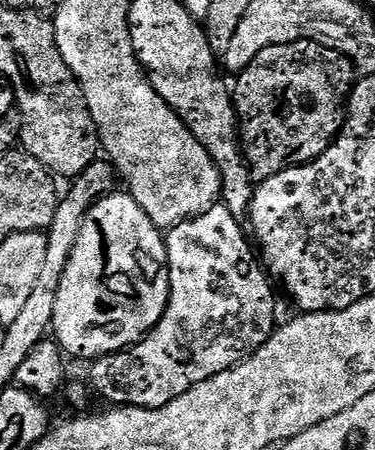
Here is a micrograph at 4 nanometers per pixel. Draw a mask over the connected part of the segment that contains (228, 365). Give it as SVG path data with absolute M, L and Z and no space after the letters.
M220 201L214 203L213 206L207 208L203 213L196 215L194 219L188 219L179 225L168 228L165 235L165 248L167 249L167 257L169 258L169 300L165 306L163 317L137 343L131 344L124 351L111 352L110 355L94 359L88 364L88 386L92 390L94 387L109 402L106 404L124 405L127 407L162 407L171 401L175 401L175 397L183 397L183 393L187 393L187 389L191 389L211 377L215 377L219 373L229 371L235 364L240 363L242 359L249 358L253 352L258 351L269 340L269 336L275 330L273 314L277 311L276 305L273 304L274 284L271 282L270 276L267 274L264 266L259 262L251 243L251 248L249 248L248 242L250 243L250 240L247 238L246 228L233 216L231 209L227 209L224 203Z

